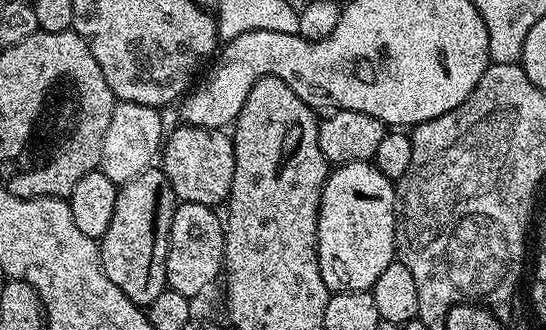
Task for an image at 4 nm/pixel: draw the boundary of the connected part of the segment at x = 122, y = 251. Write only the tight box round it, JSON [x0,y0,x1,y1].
[98,166,177,306]

